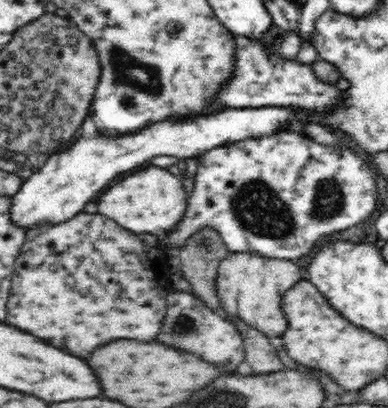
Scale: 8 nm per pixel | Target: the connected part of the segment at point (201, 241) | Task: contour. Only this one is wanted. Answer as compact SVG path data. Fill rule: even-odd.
M212 227L200 228L181 245L180 271L192 284L192 293L212 309L220 309L220 297L216 297L216 273L220 261L228 255L230 250Z

